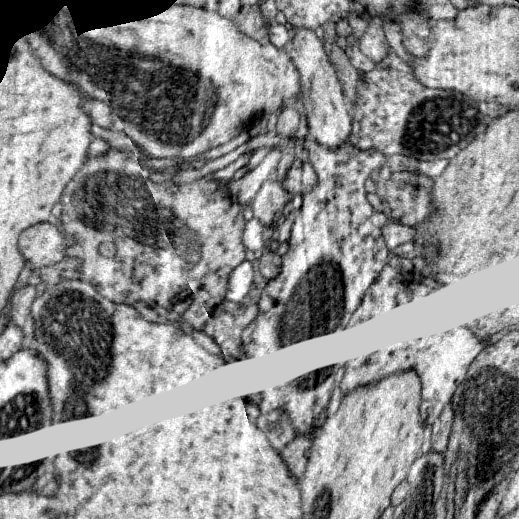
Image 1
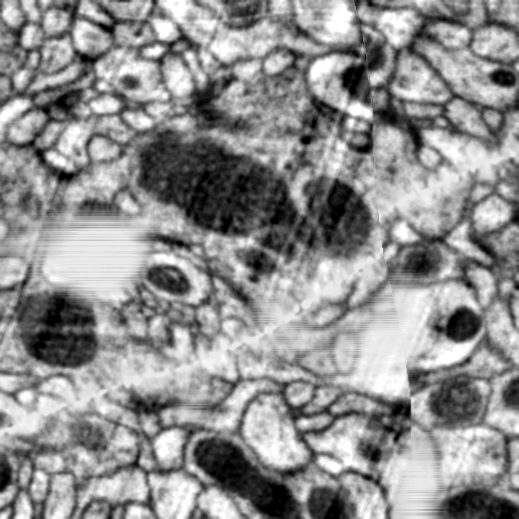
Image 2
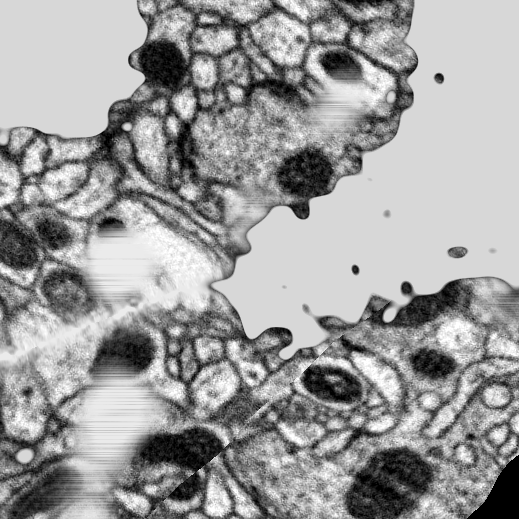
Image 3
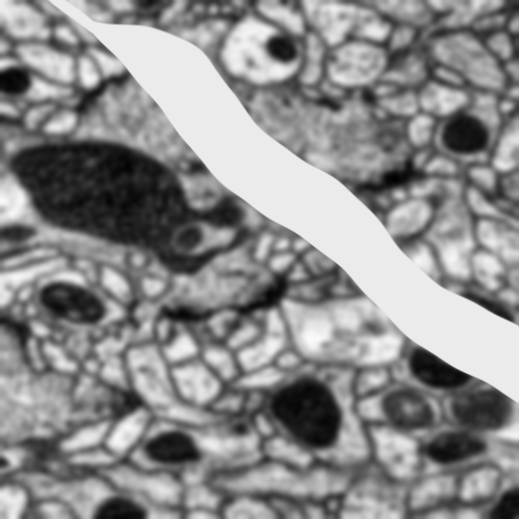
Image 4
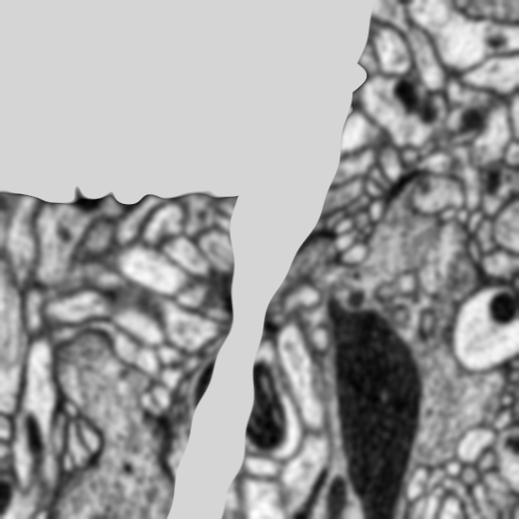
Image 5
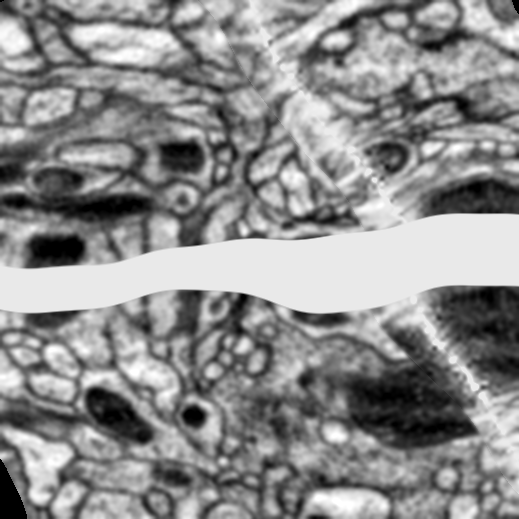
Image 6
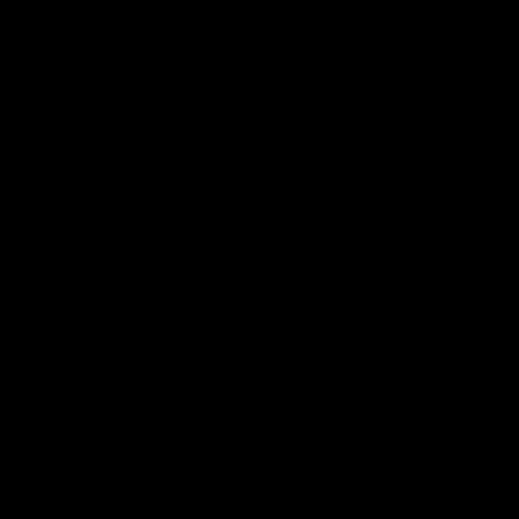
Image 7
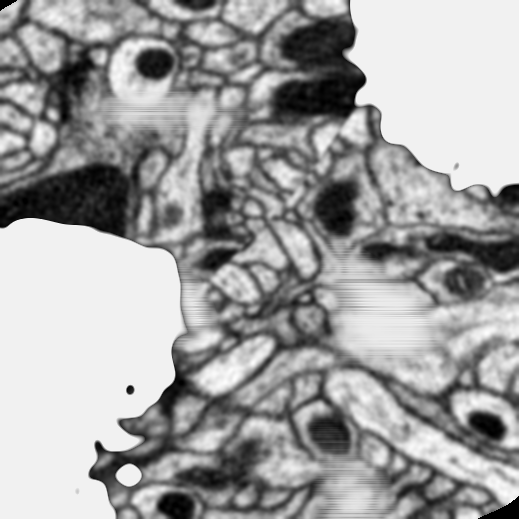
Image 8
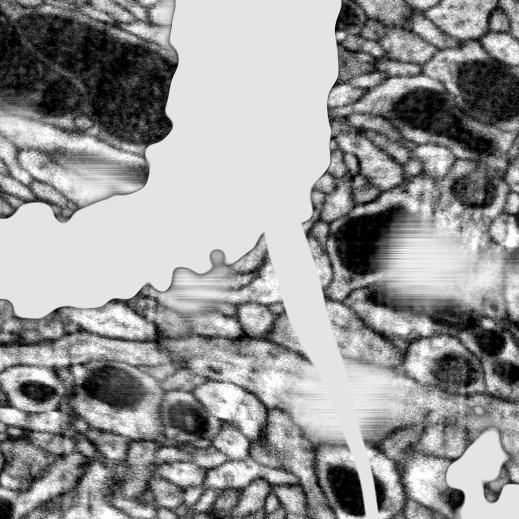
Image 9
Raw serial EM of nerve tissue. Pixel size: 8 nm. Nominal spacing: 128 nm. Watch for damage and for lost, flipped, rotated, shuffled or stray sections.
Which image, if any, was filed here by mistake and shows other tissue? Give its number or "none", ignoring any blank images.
1

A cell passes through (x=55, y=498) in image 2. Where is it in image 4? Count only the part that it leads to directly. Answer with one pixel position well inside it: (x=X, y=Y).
(x=12, y=503)

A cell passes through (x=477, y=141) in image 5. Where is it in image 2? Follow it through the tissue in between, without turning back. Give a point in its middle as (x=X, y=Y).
(x=463, y=117)

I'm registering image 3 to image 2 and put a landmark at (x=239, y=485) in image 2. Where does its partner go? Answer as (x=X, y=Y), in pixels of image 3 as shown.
(x=170, y=462)

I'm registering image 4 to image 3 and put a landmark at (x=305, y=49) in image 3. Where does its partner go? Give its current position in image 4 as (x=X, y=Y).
(x=325, y=59)

